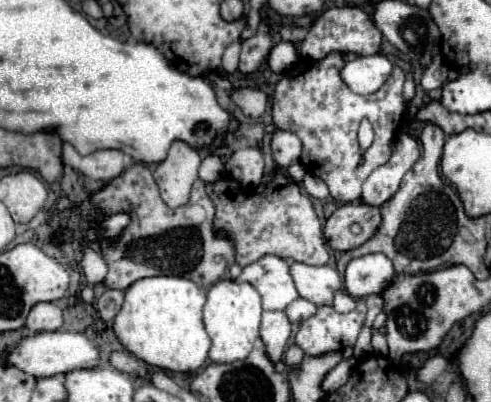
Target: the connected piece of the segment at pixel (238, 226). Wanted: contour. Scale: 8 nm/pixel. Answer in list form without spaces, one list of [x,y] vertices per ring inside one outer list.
[[[279,172],[273,182],[269,182],[265,192],[249,196],[249,206],[243,206],[243,196],[231,196],[237,190],[239,186],[227,178],[209,184],[209,196],[217,208],[215,228],[233,236],[237,256],[247,258],[247,262],[255,262],[265,254],[275,254],[279,258],[289,258],[311,266],[327,264],[329,252],[325,250],[327,242],[321,220],[315,214],[311,198],[301,194],[299,186],[289,176]]]

